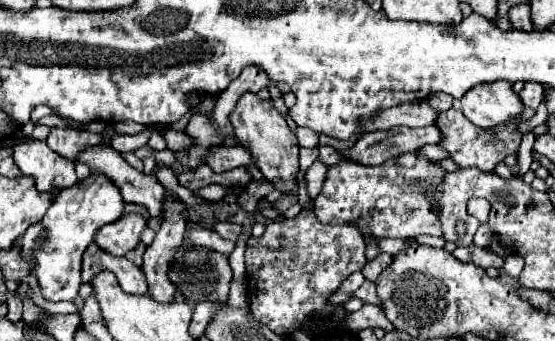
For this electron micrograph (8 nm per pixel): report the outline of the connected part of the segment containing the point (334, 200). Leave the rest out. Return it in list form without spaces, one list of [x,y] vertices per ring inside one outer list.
[[[406,152],[380,166],[362,166],[356,162],[340,162],[328,168],[320,194],[314,198],[314,214],[322,224],[356,222],[362,232],[376,238],[406,238],[406,236],[442,236],[440,222],[430,204],[414,188],[406,188],[412,178],[426,178],[426,184],[442,180],[444,170],[434,166],[418,152]]]

